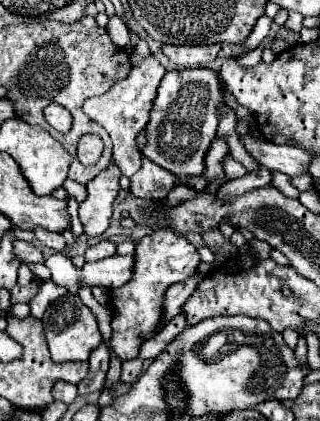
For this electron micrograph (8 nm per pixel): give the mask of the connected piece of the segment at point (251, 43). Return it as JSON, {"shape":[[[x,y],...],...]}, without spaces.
{"shape":[[[261,16],[261,18],[257,20],[257,24],[255,24],[255,28],[253,28],[253,32],[251,32],[251,36],[245,40],[243,48],[245,48],[245,50],[255,50],[255,48],[269,36],[269,32],[271,32],[271,24],[273,24],[271,18]]]}

